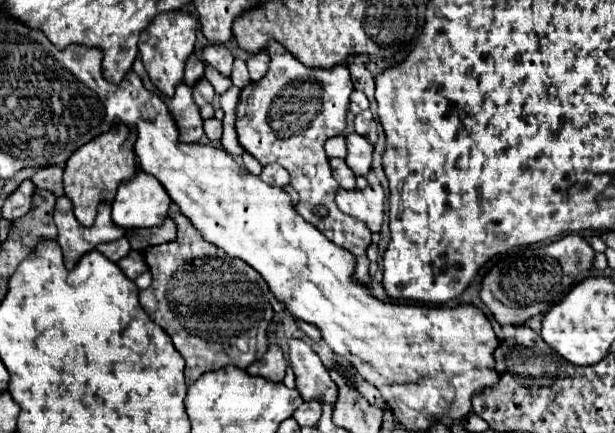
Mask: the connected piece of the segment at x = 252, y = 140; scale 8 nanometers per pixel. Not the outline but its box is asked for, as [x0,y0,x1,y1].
[236,41,370,283]

